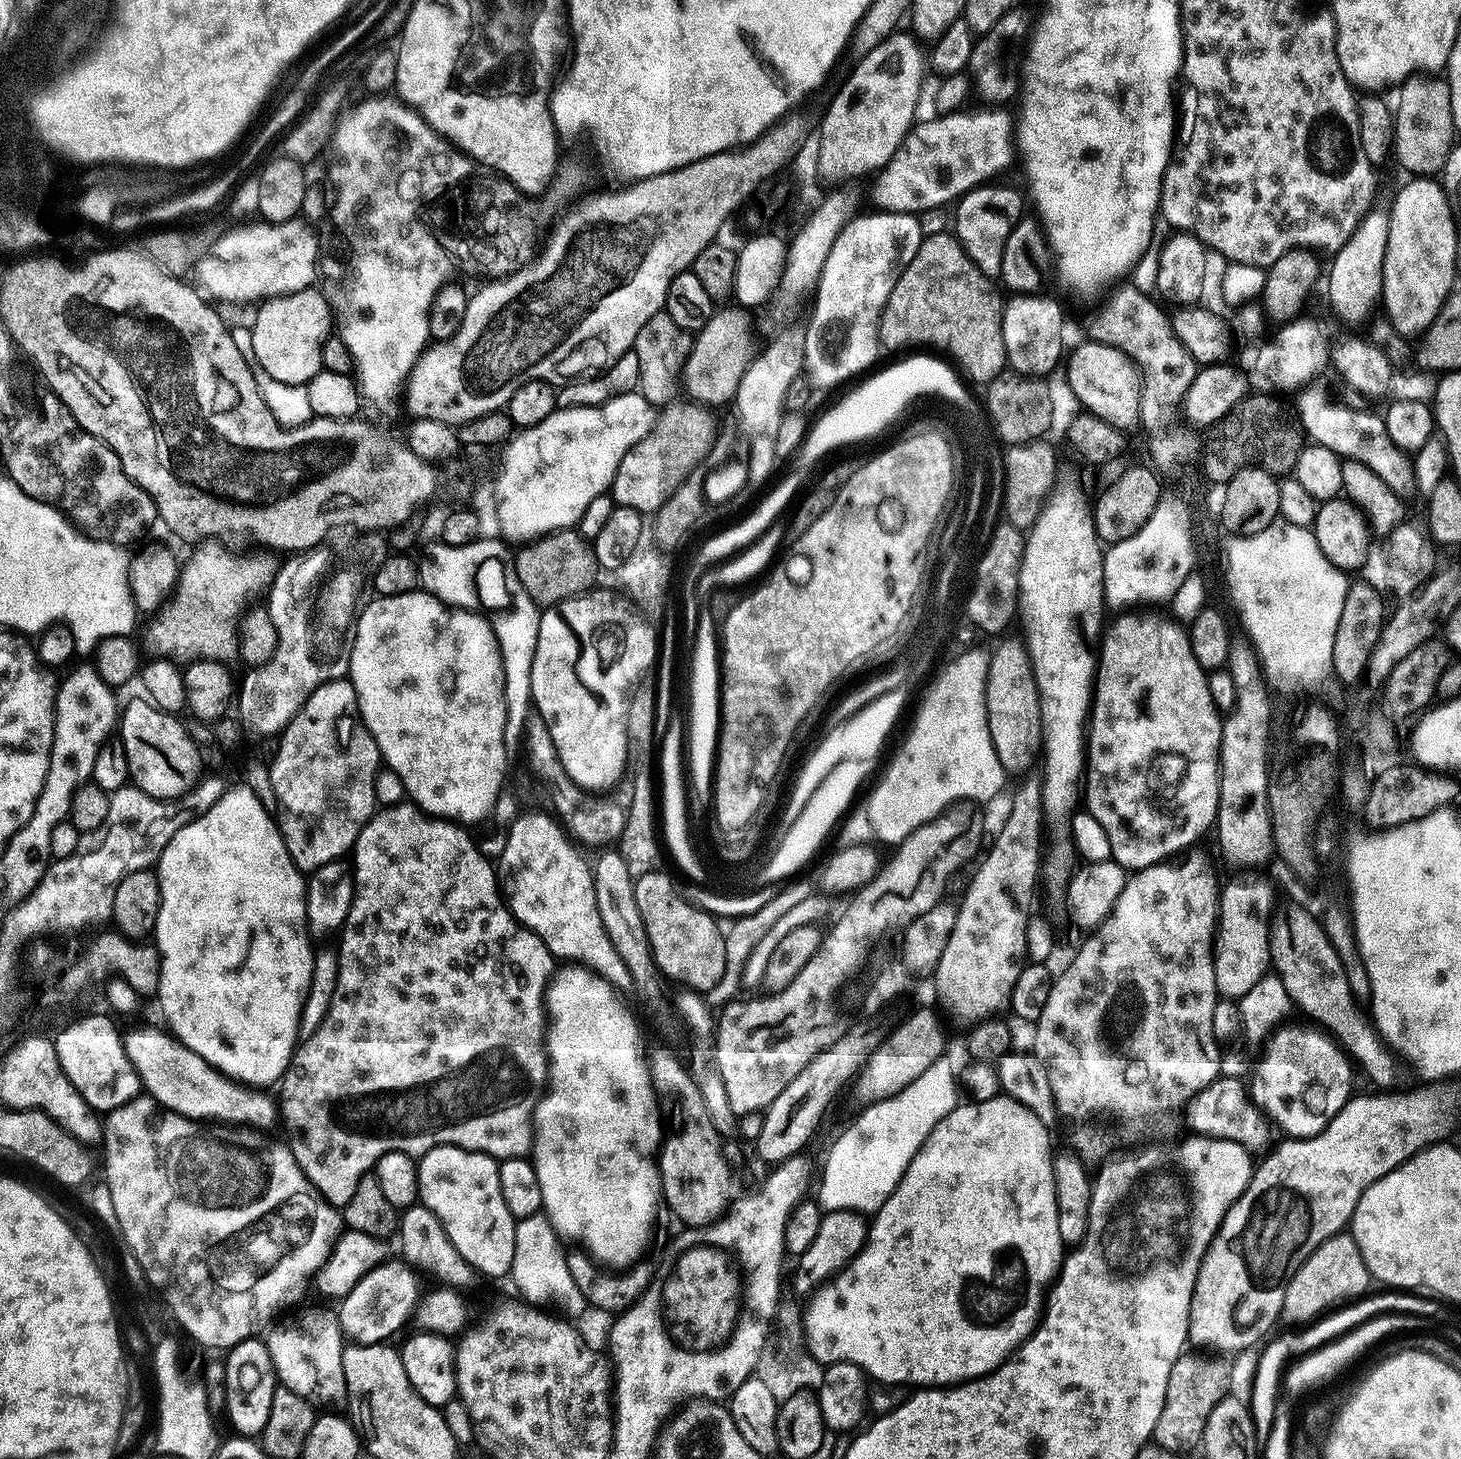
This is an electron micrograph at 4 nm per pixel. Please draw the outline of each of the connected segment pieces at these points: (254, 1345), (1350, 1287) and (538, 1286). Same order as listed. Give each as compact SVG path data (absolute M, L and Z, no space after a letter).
M263 1339L243 1340L227 1349L223 1362L226 1370L226 1417L236 1431L233 1433L240 1438L259 1437L266 1426L266 1418L270 1418L270 1402L274 1402L278 1387L270 1351Z
M1350 1234L1331 1236L1322 1242L1322 1246L1318 1246L1318 1250L1314 1250L1314 1254L1310 1254L1310 1258L1306 1258L1306 1262L1302 1262L1294 1278L1290 1278L1282 1298L1280 1320L1288 1326L1307 1325L1329 1310L1363 1297L1369 1291L1368 1284L1372 1283L1372 1275L1354 1238Z
M543 1214L516 1221L514 1262L510 1280L516 1283L517 1290L521 1292L517 1293L527 1303L555 1310L568 1318L576 1318L572 1316L580 1316L586 1311L582 1290L578 1290L574 1277L570 1275L565 1245L556 1235L554 1226L548 1217Z

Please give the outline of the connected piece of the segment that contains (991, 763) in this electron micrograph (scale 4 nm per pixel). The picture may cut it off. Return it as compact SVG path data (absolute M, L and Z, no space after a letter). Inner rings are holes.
M972 648L962 653L957 660L950 661L944 673L929 686L904 745L893 754L884 777L868 796L868 824L882 843L898 845L914 834L914 830L947 812L949 808L964 801L992 800L1003 790L1006 773L1002 762L998 762L988 725L986 692L989 661L987 651Z

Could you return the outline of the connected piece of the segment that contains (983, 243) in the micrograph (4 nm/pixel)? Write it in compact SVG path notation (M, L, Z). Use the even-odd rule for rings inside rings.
M996 186L972 188L966 195L955 201L954 235L964 247L964 253L974 262L974 266L978 266L982 274L996 278L1002 270L1002 250L1006 250L1006 238L1010 238L1010 230L1014 230L1014 226L1025 215L1026 200L1012 188L992 187Z

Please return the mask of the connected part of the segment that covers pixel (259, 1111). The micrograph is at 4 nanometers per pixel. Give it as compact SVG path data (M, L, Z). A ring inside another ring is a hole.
M136 1028L133 1032L125 1031L122 1039L126 1054L140 1076L143 1091L168 1111L192 1119L223 1120L225 1123L251 1124L259 1128L268 1128L268 1125L277 1123L278 1104L273 1097L271 1100L264 1093L267 1091L223 1076L167 1031Z

